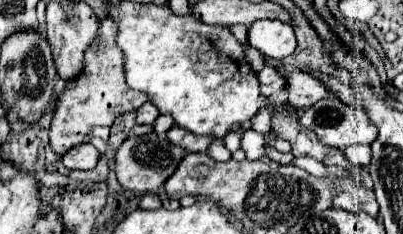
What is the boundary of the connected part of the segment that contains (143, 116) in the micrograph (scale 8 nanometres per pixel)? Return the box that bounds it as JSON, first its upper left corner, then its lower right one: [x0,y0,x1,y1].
[137,103,159,125]

